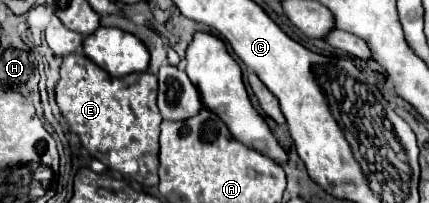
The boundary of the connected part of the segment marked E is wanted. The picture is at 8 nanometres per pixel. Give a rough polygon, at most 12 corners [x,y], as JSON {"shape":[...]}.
{"shape":[[84,54],[56,104],[96,160],[158,184],[158,80]]}

